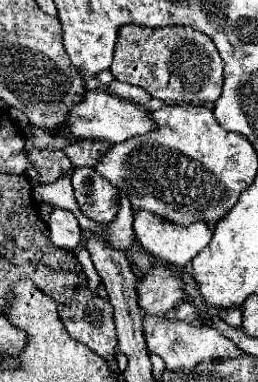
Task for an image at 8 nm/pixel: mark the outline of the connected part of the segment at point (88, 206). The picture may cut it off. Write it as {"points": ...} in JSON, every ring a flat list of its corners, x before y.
{"points":[[75,168,71,184,79,210,87,218,97,224,109,224,115,220,119,210,119,190,107,178,101,178,95,168]]}

